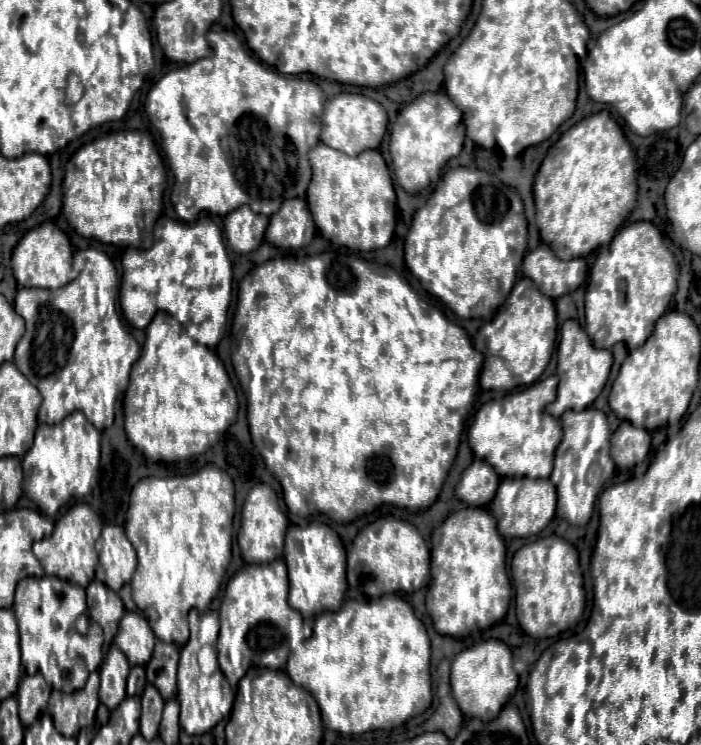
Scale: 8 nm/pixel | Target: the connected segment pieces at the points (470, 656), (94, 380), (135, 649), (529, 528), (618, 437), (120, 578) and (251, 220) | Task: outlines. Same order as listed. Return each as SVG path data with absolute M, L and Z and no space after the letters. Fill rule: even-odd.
M484 640L472 648L462 650L456 654L450 672L452 696L458 702L458 708L464 716L478 716L480 720L494 720L508 698L516 692L518 674L512 668L512 652L500 640Z
M86 248L74 254L74 270L78 270L78 276L56 290L18 288L14 310L24 318L26 332L16 346L12 362L42 394L42 406L38 412L40 422L58 424L70 412L80 410L98 430L104 430L114 422L116 396L128 386L130 370L140 358L140 346L132 334L124 330L120 314L116 312L118 274L112 260L96 248Z
M126 612L118 622L114 644L126 654L132 666L144 666L154 650L156 636L148 626L148 620L138 612Z
M504 478L502 484L498 486L496 498L492 500L490 506L496 522L498 522L498 532L504 538L528 538L538 532L542 532L554 518L556 512L556 488L550 480L532 480L532 478Z
M622 422L612 434L610 456L620 470L634 468L644 461L651 449L651 435L644 428L634 428L630 422Z
M116 524L105 525L95 549L100 551L95 578L118 592L130 582L136 570L136 552L124 534L124 528Z
M242 206L224 218L226 238L236 254L254 252L264 240L266 226L268 226L268 216L256 214L248 206Z

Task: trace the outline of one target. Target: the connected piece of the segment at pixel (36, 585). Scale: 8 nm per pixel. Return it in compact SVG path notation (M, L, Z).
M56 576L24 578L16 586L12 610L18 620L22 666L26 668L26 672L36 674L36 670L40 670L52 688L66 694L82 690L88 676L98 670L104 660L102 628L92 618L88 618L90 628L86 636L78 634L74 628L76 618L80 614L88 614L86 590Z

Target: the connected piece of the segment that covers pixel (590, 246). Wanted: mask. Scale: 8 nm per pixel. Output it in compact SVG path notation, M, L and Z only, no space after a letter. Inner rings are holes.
M606 110L592 114L572 126L560 136L560 140L548 150L536 180L534 180L534 204L536 204L536 224L540 228L540 238L548 244L554 254L562 260L584 258L598 246L610 244L616 230L630 216L637 198L637 166L632 146L624 138L622 128L610 118Z

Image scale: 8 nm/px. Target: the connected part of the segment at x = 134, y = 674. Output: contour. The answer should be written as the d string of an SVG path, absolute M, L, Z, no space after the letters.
M132 670L130 672L130 676L128 676L128 694L132 696L132 694L138 694L140 690L142 690L142 686L144 686L144 674L142 672L138 672L138 670Z

